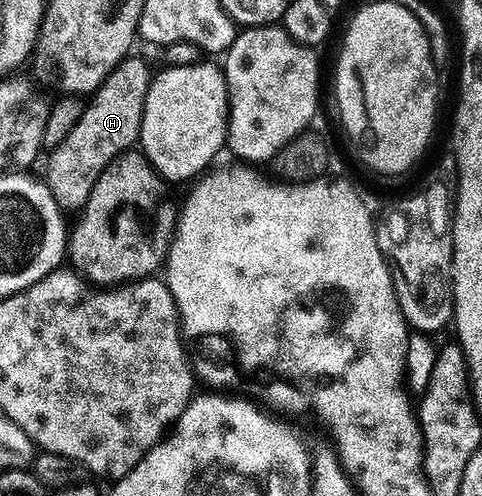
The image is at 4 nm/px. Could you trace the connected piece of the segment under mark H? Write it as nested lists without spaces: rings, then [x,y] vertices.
[[[136,55],[125,56],[124,61],[99,84],[85,103],[82,118],[78,118],[74,130],[62,138],[57,148],[47,153],[46,183],[61,209],[83,209],[90,198],[90,190],[94,190],[94,182],[98,182],[98,174],[139,141],[146,94],[152,85],[154,68]]]

